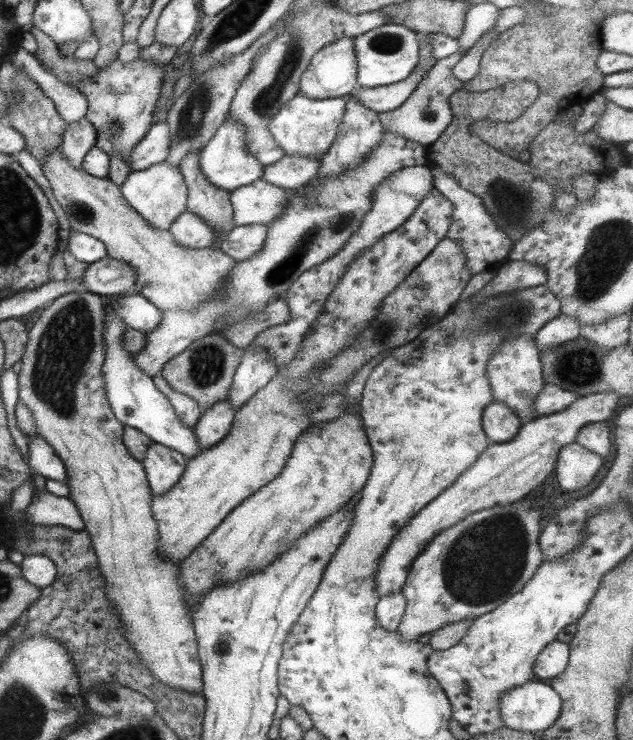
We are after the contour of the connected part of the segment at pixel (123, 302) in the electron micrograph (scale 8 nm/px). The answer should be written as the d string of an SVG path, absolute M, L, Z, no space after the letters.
M123 294L110 302L112 312L122 318L127 329L146 333L157 326L161 311L140 294Z

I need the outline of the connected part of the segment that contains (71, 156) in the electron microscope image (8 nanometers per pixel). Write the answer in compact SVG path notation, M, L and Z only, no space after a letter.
M85 118L79 122L65 124L59 151L73 168L81 168L85 154L95 145L95 131Z

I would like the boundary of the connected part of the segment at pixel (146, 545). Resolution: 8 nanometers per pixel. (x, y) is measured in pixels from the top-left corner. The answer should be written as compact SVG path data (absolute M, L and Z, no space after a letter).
M74 290L73 292L64 294L53 300L53 302L46 304L43 309L41 309L38 318L34 321L34 325L27 331L28 339L24 348L24 353L19 360L21 368L16 374L16 377L18 378L18 401L29 408L33 415L38 436L53 448L54 453L64 464L67 475L66 484L69 487L70 492L68 499L76 506L79 516L82 518L84 529L89 535L91 546L93 547L96 559L98 560L98 567L106 580L106 588L104 588L104 591L106 592L105 600L111 604L111 608L115 610L117 618L119 618L121 624L123 624L123 631L121 631L123 632L123 638L132 645L133 651L136 652L135 656L139 658L139 662L147 668L147 672L149 672L151 676L160 680L162 683L169 685L171 688L181 689L185 692L193 693L194 695L201 695L201 666L197 659L195 633L193 633L193 624L189 611L187 611L187 607L185 607L185 594L182 591L182 582L180 582L178 576L176 576L179 562L172 562L172 560L168 560L168 558L164 558L164 556L160 556L158 552L156 552L156 540L158 534L155 520L153 520L153 517L151 516L151 494L148 490L145 471L143 470L140 461L135 460L128 453L125 446L123 446L122 428L124 425L113 416L105 396L105 387L102 377L102 366L105 360L105 343L103 338L105 315L103 297L90 293L87 290Z

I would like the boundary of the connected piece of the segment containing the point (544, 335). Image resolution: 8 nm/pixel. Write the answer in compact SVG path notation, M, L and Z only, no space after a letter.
M559 313L542 324L534 334L536 347L541 352L562 342L573 340L579 334L579 327L575 319Z

